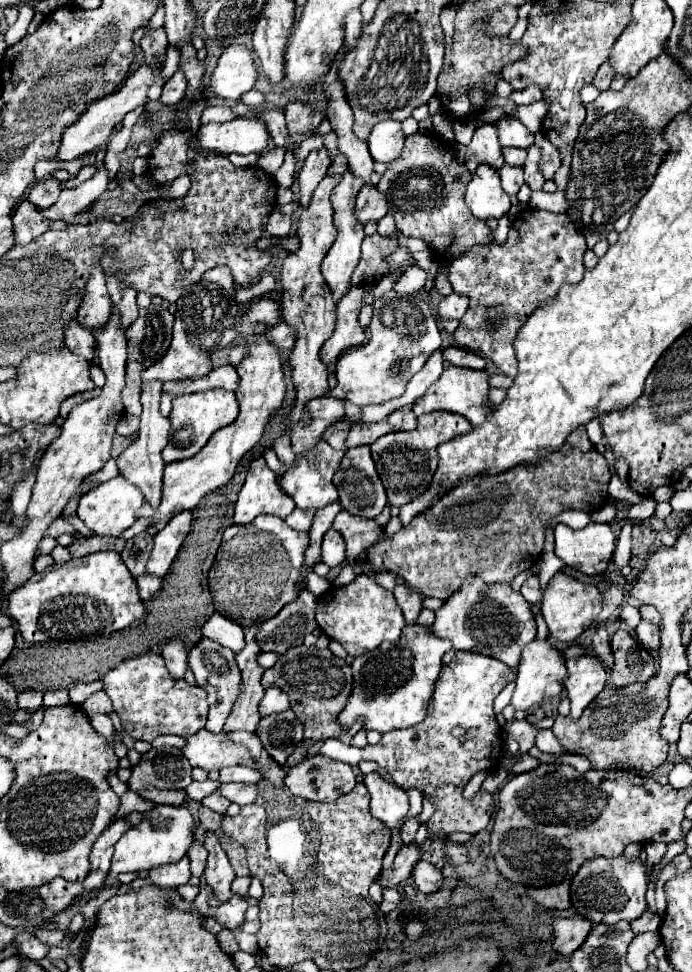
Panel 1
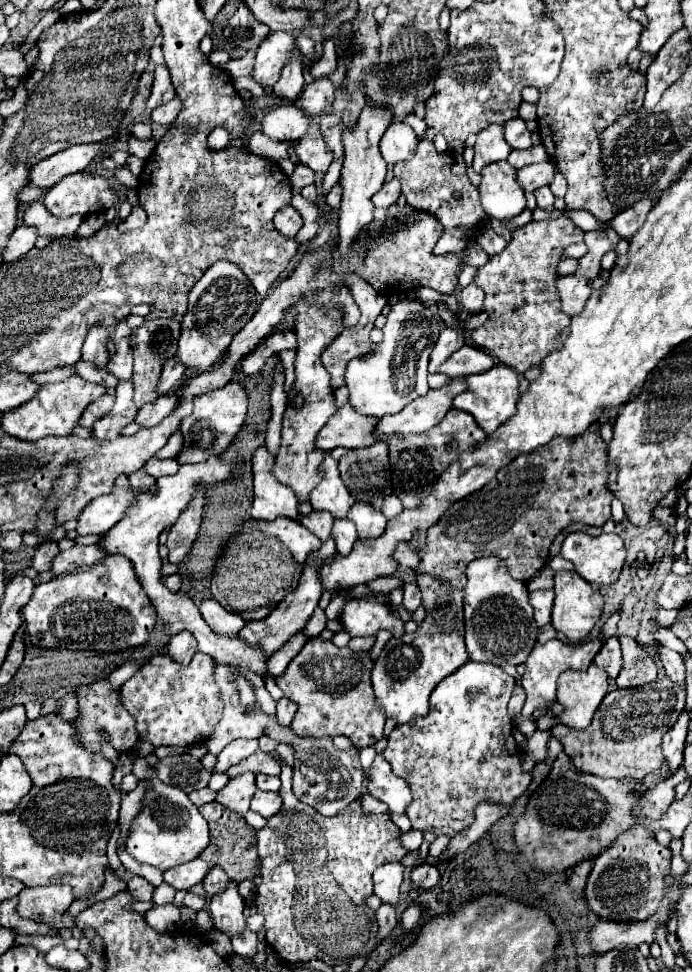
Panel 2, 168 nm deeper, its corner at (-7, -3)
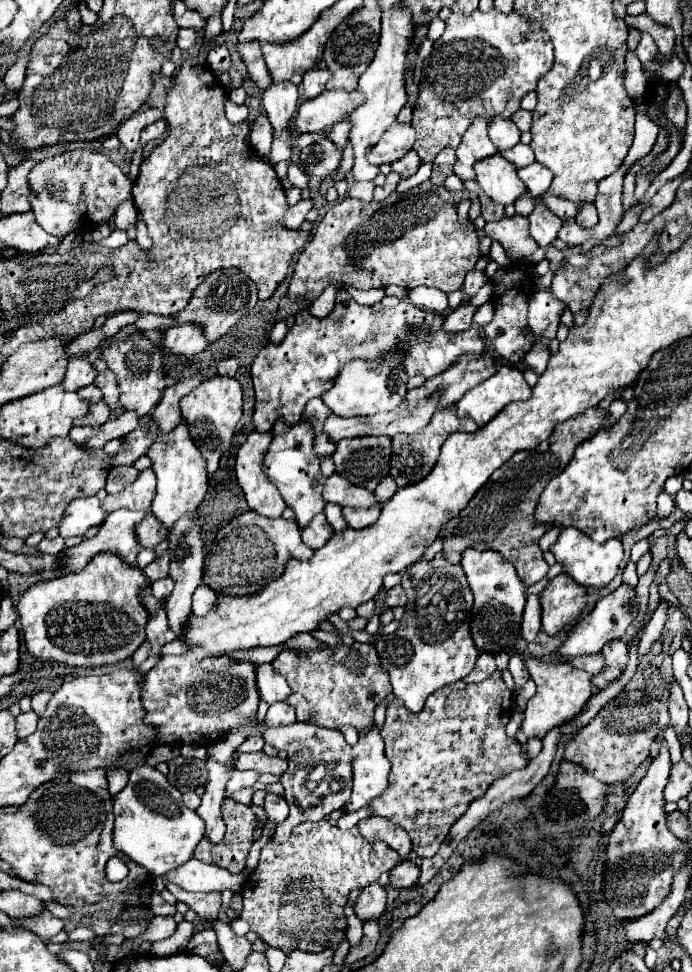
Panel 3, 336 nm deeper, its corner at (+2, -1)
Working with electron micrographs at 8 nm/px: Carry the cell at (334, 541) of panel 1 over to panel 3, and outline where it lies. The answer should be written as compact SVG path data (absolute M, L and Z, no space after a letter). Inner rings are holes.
M327 503L325 505L325 515L327 515L327 521L329 525L335 529L335 533L339 533L341 529L345 529L345 519L343 519L343 513L341 513L341 507L335 505L335 503Z

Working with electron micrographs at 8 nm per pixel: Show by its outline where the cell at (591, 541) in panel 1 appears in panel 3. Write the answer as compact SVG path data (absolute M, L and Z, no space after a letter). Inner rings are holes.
M567 527L559 533L555 545L551 547L551 553L555 555L555 561L563 565L563 573L571 575L579 585L585 587L605 587L611 583L611 579L619 571L619 563L623 559L623 545L619 539L611 539L607 543L595 543L585 533L581 533L575 527Z

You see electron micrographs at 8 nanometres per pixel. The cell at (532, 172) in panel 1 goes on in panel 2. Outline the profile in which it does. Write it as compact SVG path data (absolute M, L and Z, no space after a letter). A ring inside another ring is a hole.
M546 185L546 187L540 187L540 189L536 189L534 191L534 195L536 195L536 201L538 201L538 207L540 209L546 209L546 211L550 211L554 205L554 195L552 195L552 191L550 191L550 187Z

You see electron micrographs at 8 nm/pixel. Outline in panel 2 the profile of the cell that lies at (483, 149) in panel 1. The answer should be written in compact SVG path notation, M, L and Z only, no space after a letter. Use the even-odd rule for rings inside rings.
M490 125L484 131L478 133L476 145L474 145L474 171L480 173L488 163L504 161L508 159L512 147L506 143L502 127Z

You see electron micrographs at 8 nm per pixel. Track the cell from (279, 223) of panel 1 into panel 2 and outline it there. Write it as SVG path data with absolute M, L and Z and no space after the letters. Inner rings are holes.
M286 205L274 215L274 225L282 235L294 237L298 233L298 229L302 227L302 217L292 205Z

